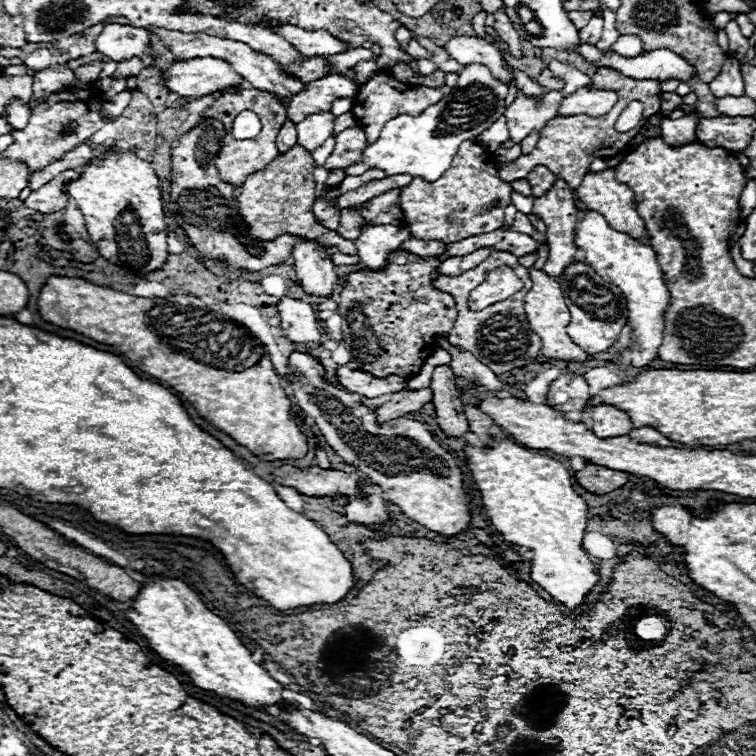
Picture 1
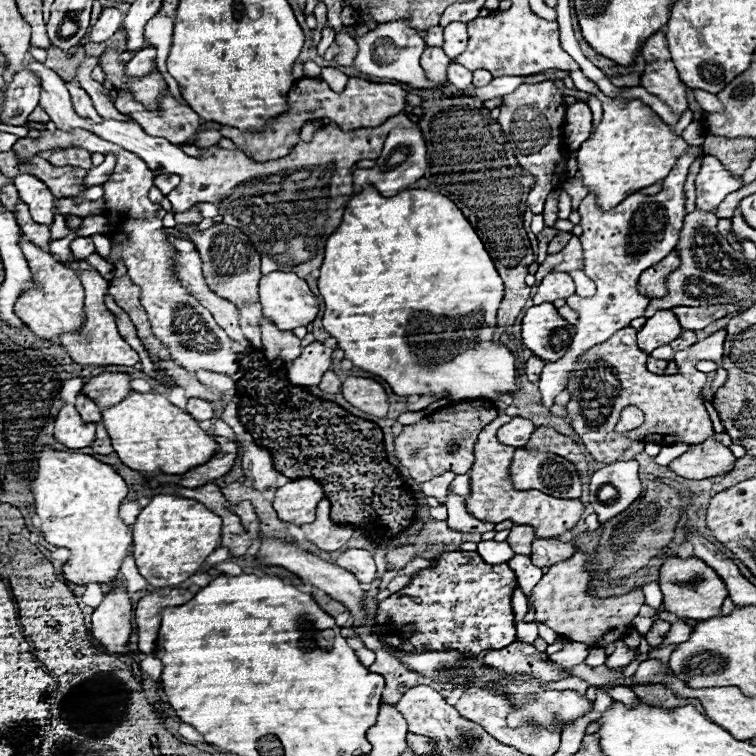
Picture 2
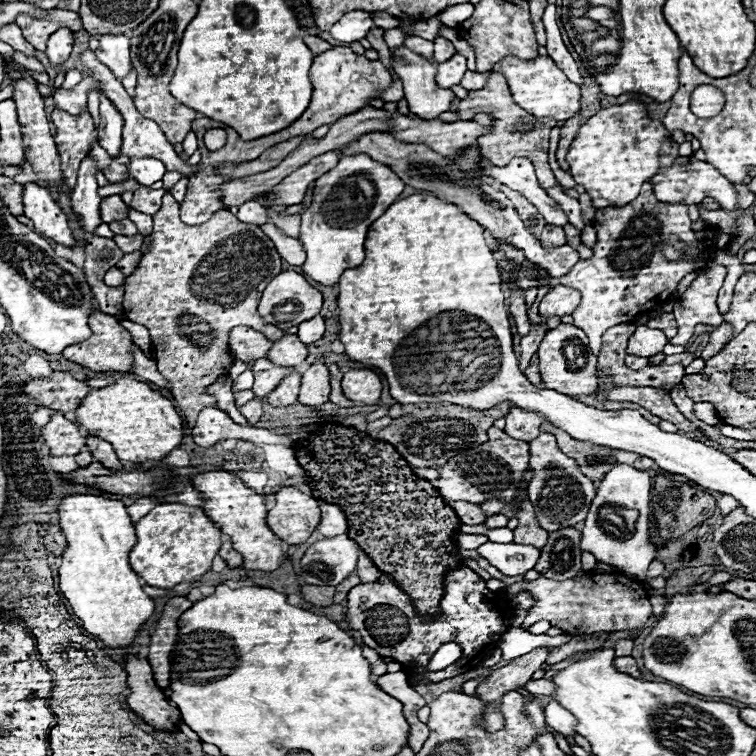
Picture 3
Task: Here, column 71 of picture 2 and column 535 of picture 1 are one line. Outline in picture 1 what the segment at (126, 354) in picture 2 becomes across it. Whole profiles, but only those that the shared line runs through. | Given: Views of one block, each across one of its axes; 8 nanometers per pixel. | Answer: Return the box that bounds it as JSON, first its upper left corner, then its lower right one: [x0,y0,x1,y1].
[434,252,540,374]

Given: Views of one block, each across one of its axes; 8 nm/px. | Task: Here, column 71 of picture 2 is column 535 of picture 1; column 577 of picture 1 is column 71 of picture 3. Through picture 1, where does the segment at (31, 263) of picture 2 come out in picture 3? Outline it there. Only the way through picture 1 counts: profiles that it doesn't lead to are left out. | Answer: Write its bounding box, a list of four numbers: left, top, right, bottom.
[62,310,134,372]

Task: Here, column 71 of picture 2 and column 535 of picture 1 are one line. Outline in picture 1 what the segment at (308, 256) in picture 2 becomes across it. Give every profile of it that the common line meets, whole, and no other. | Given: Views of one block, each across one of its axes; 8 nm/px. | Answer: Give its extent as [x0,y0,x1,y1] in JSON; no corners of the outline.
[506,88,562,142]

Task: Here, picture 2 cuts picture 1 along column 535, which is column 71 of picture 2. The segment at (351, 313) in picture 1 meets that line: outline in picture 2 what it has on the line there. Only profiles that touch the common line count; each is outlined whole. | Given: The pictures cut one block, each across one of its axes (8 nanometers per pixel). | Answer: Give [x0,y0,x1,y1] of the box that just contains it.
[70,238,94,260]

